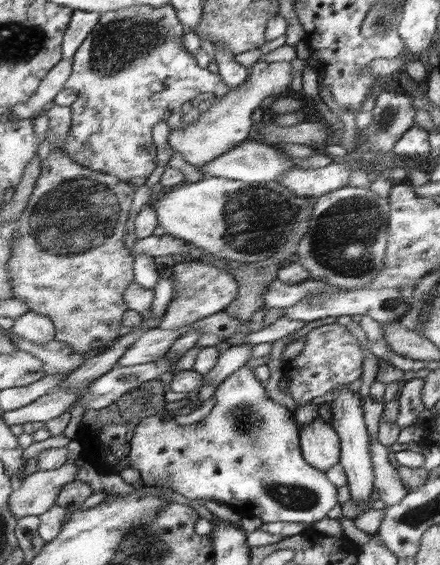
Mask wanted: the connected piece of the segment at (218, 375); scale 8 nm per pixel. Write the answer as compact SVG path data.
M243 344L243 346L231 346L220 354L216 367L207 375L202 376L200 387L205 385L221 385L225 378L234 374L241 366L247 365L251 359L251 349L253 344Z

